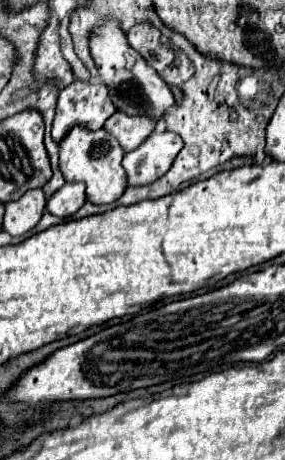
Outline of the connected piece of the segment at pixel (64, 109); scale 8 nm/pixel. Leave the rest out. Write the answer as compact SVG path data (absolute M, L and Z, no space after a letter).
M75 80L59 92L51 136L59 144L73 126L99 130L111 114L115 114L115 106L109 100L105 84Z

